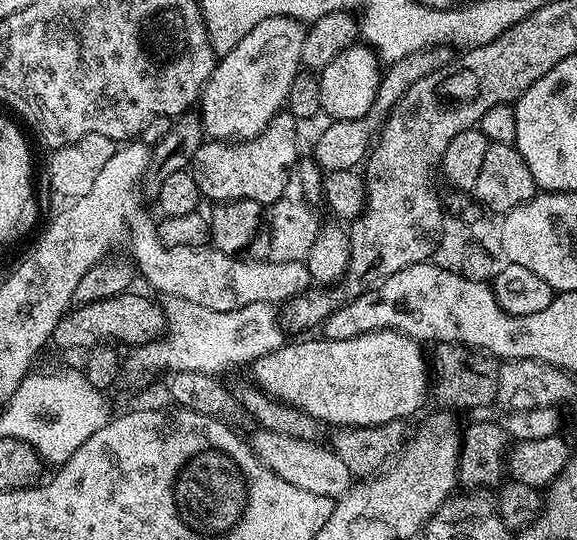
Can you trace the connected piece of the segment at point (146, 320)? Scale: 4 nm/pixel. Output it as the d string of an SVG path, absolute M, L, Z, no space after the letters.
M127 293L104 301L92 301L88 305L71 306L54 329L53 346L66 351L78 351L81 347L93 349L103 345L127 343L130 349L161 339L166 330L166 312L163 304L153 303L146 295Z

